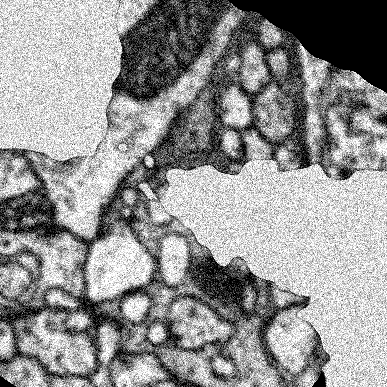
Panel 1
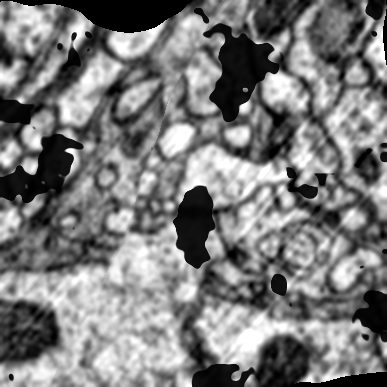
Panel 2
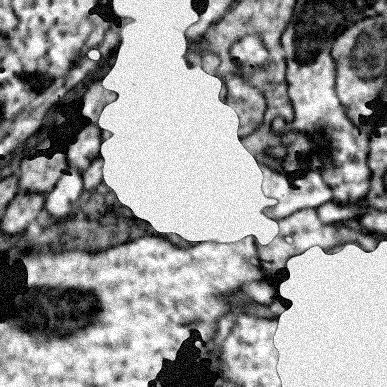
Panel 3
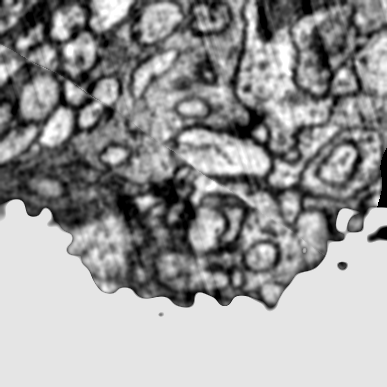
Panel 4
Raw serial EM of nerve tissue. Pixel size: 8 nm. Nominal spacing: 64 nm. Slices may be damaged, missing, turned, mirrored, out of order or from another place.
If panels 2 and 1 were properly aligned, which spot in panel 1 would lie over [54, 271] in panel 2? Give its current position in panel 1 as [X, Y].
[172, 122]

